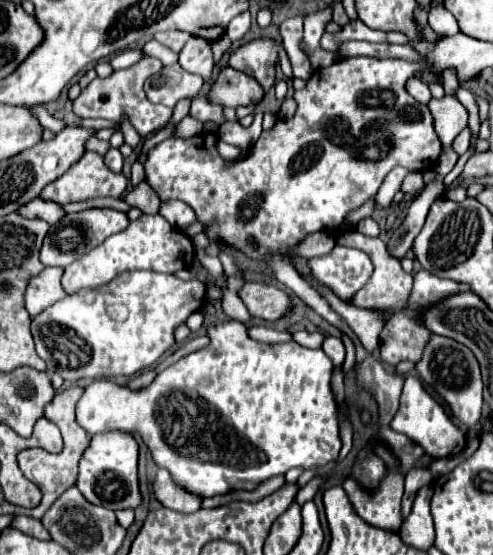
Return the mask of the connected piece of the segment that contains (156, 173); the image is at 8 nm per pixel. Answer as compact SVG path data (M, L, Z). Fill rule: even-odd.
M349 57L349 59L341 59L337 63L333 63L331 67L325 67L325 69L315 69L311 79L307 81L307 85L301 89L301 91L295 91L295 101L297 101L297 113L291 117L291 119L281 119L277 121L269 131L263 131L261 137L257 139L257 143L251 147L249 155L245 159L241 159L239 163L231 165L231 167L223 167L221 163L223 157L217 153L215 149L215 143L217 143L217 135L213 133L201 133L201 135L195 135L191 139L169 139L169 141L163 141L159 143L157 147L153 147L149 151L149 157L147 157L147 163L145 163L145 181L153 187L153 191L157 193L161 201L171 201L171 199L179 199L179 201L185 201L189 203L195 211L197 211L197 217L201 223L209 223L209 237L219 237L223 243L227 245L233 245L235 249L239 249L241 253L245 253L249 259L261 259L267 249L269 251L277 251L277 253L285 253L285 247L289 245L297 245L307 233L313 233L313 231L331 231L335 237L337 237L337 243L341 245L347 245L347 247L357 247L361 251L365 251L371 259L373 259L373 265L375 265L375 271L369 279L369 283L355 293L355 297L351 299L353 305L357 307L365 307L365 309L383 309L383 311L399 311L407 305L407 297L411 293L411 285L413 285L413 277L409 273L405 273L399 265L397 259L393 259L393 255L387 253L387 245L381 241L381 239L375 239L375 237L365 237L357 231L341 231L341 223L343 223L343 217L347 215L347 211L353 211L361 205L365 205L371 197L377 195L385 175L401 165L401 167L407 167L409 171L425 171L427 167L435 167L441 151L443 151L443 145L439 141L439 135L435 131L435 125L433 125L433 117L427 109L427 105L423 103L417 103L411 95L407 95L405 91L405 81L409 77L413 77L415 71L429 71L425 65L417 65L417 63L409 63L409 61L403 61L403 59L375 59L375 57Z

